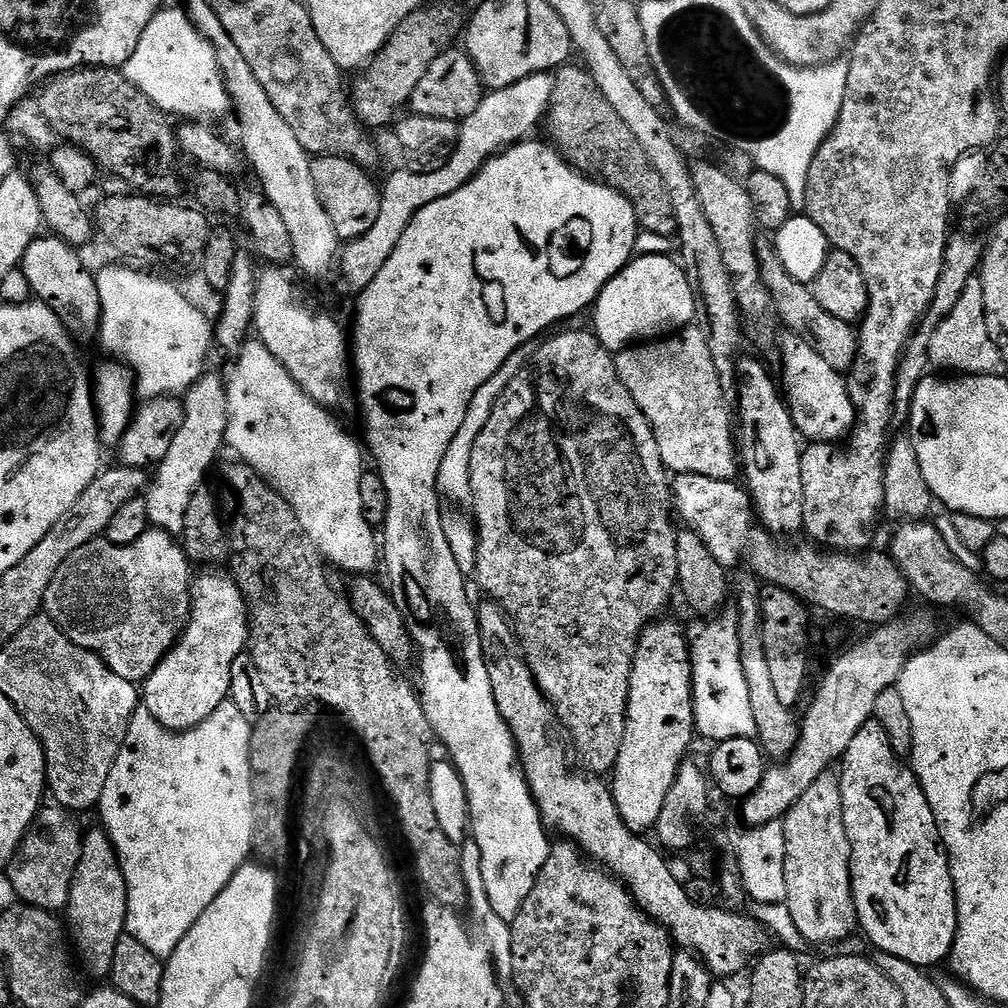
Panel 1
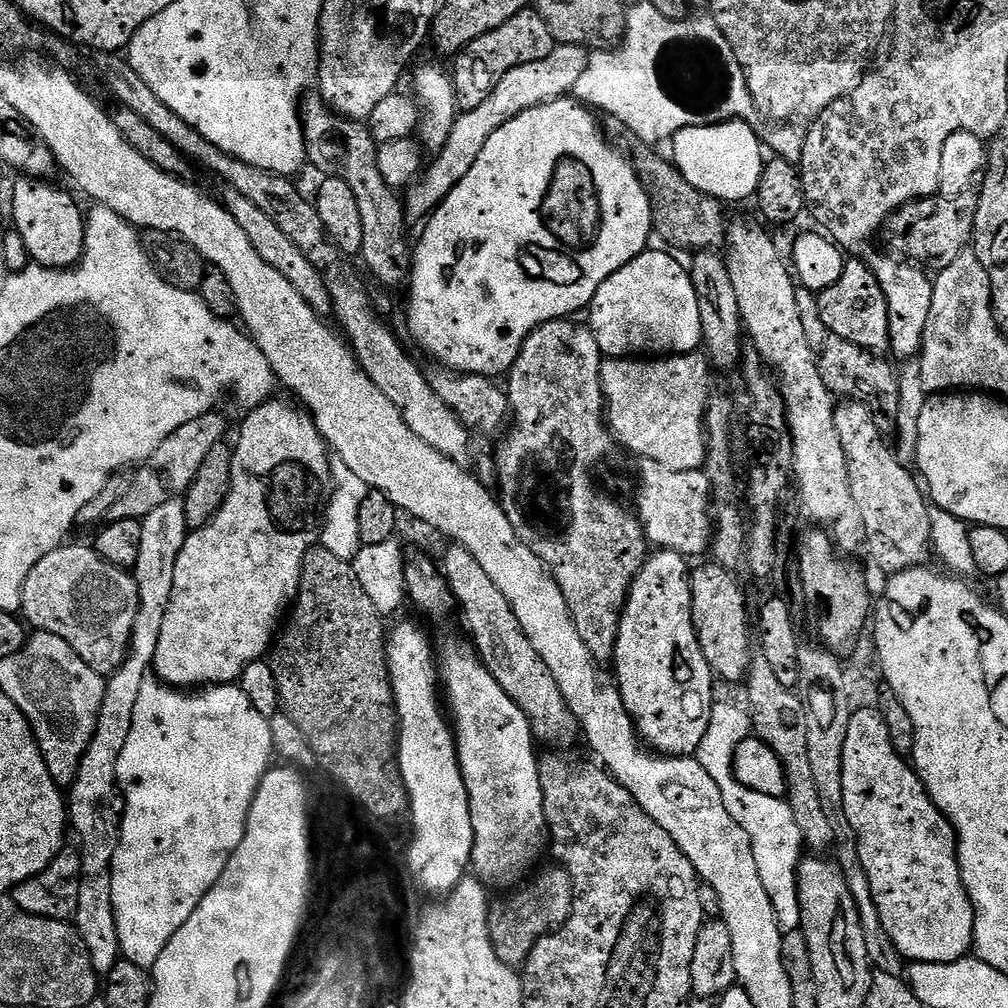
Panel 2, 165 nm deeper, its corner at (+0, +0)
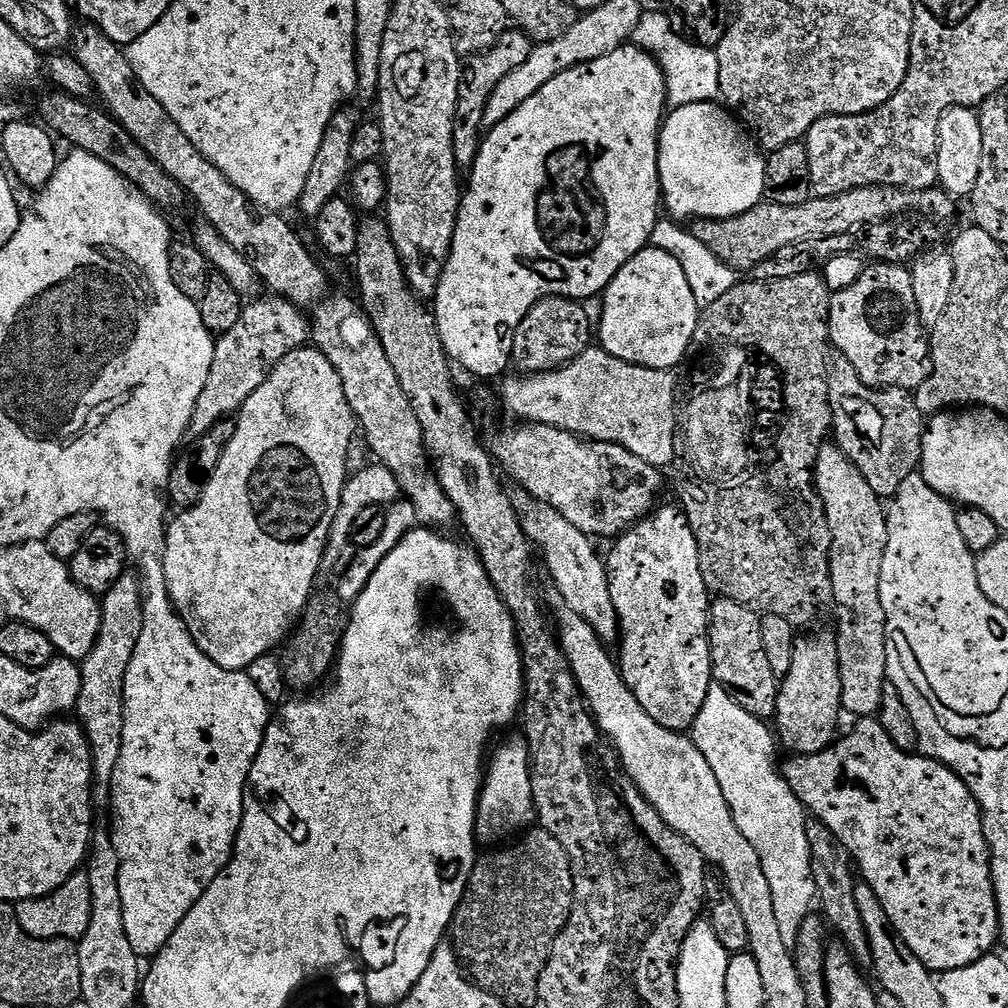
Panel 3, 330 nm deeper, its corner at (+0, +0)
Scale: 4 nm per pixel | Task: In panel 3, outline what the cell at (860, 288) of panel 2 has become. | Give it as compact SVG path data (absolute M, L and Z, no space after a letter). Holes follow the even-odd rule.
M883 262L869 263L867 267L865 267L864 273L858 278L858 282L853 282L850 286L846 286L846 290L833 292L832 301L830 302L830 318L828 319L828 338L831 347L835 349L839 355L844 356L846 362L850 362L850 366L854 366L854 370L860 375L862 382L866 382L872 388L915 390L918 386L922 386L922 382L926 382L926 378L930 378L930 374L932 373L930 336L925 329L922 318L918 314L918 302L914 302L914 282L912 281L911 271L903 264L885 264Z

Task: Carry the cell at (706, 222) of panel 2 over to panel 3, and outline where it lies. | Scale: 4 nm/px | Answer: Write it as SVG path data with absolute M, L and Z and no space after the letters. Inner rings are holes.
M875 184L855 188L846 194L813 198L798 206L761 202L746 210L746 214L738 214L734 218L695 221L690 233L732 269L751 270L758 266L758 262L766 262L770 254L778 254L778 250L783 250L785 246L794 246L794 242L846 236L867 228L869 224L905 214L923 214L933 221L941 222L940 220L948 220L955 214L956 204L954 197L939 186L913 192L910 188Z

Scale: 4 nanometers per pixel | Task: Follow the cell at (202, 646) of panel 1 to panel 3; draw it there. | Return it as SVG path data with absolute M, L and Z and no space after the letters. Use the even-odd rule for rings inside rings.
M314 346L296 348L246 398L235 417L236 429L234 438L226 446L218 466L202 490L202 498L193 508L185 508L179 513L176 521L167 525L164 533L164 573L166 586L177 614L184 620L184 627L194 638L194 642L218 666L226 670L243 672L257 658L275 653L287 641L290 633L300 623L300 617L314 595L312 587L316 584L316 575L322 572L324 552L328 548L328 535L334 522L334 514L338 514L338 506L342 498L342 490L350 475L348 469L348 447L352 444L352 435L357 435L356 416L350 410L350 402L346 402L346 390L342 390L342 378L338 378L338 370L330 366L326 354L322 354Z

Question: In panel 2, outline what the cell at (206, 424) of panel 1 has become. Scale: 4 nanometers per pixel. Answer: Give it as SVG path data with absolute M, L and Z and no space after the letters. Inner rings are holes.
M183 499L171 500L158 506L158 510L150 510L150 514L142 521L142 546L138 549L138 562L134 569L138 586L138 610L134 614L132 640L128 644L128 654L118 665L115 672L107 677L102 698L102 710L98 714L98 724L92 735L86 754L78 766L76 781L70 785L66 796L66 807L71 831L76 831L75 843L80 850L80 885L78 886L78 910L74 917L76 929L80 931L82 942L86 942L86 950L90 954L90 962L94 962L97 977L107 977L110 970L121 960L120 943L118 942L118 926L114 918L114 898L112 897L112 863L120 841L120 827L124 821L124 794L120 791L120 783L116 781L118 758L122 754L122 746L126 746L126 738L130 734L130 726L134 722L134 702L138 702L138 693L142 690L142 682L153 671L154 654L158 650L158 638L162 634L162 618L166 614L166 606L174 590L174 562L182 550L184 540L189 534L189 526L184 513Z

